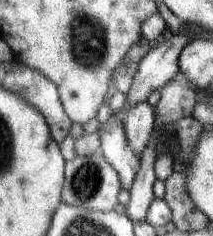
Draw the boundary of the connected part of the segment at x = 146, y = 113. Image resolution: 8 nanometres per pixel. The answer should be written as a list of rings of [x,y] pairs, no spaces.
[[[141,101],[133,107],[129,107],[125,111],[123,127],[125,127],[125,137],[127,137],[127,145],[137,153],[147,147],[153,134],[153,127],[155,126],[155,111],[147,101]]]

